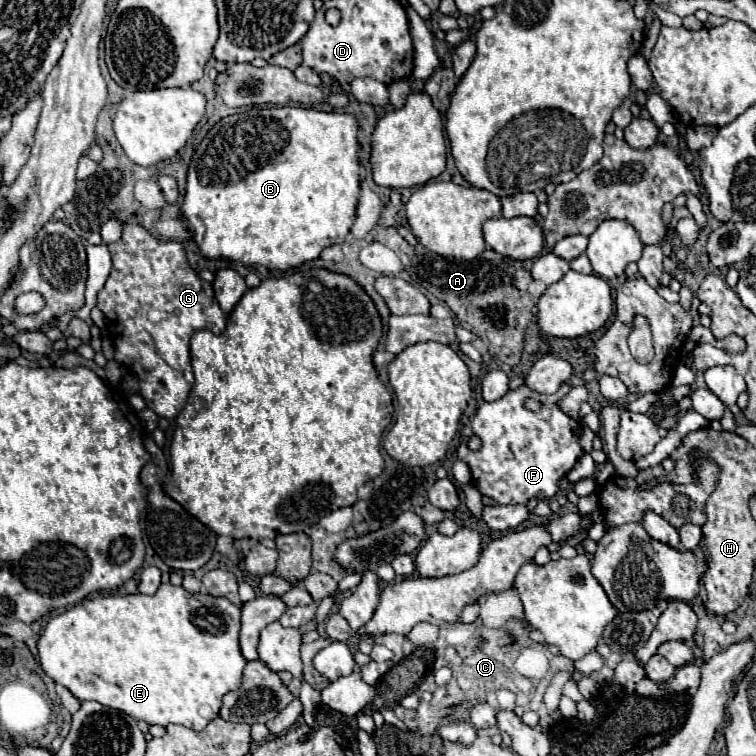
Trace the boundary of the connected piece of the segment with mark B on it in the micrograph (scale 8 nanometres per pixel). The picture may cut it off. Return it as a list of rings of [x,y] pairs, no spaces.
[[[276,106],[276,108],[250,108],[248,112],[234,114],[222,118],[200,142],[196,148],[190,168],[188,168],[188,180],[186,180],[186,196],[182,202],[182,218],[192,232],[192,240],[198,246],[198,252],[204,258],[210,260],[230,260],[230,262],[242,262],[244,266],[262,264],[266,268],[274,270],[290,270],[294,266],[300,266],[304,262],[316,260],[320,252],[326,246],[340,244],[346,240],[350,226],[356,218],[356,202],[360,192],[360,180],[358,180],[358,124],[352,114],[338,114],[338,112],[318,112],[312,108],[296,108],[296,106]]]

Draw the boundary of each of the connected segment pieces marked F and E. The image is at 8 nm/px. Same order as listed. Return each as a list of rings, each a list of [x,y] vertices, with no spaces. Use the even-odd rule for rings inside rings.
[[[562,384],[556,394],[538,394],[528,386],[508,390],[500,400],[484,402],[474,420],[472,430],[482,440],[482,448],[472,452],[466,444],[458,446],[458,460],[466,462],[472,472],[472,486],[496,504],[526,504],[532,496],[550,500],[560,490],[560,480],[572,470],[582,456],[578,444],[580,424],[566,416],[558,408],[558,400],[570,392],[568,384]],[[524,398],[536,398],[542,402],[540,412],[526,410]]]
[[[162,584],[154,596],[90,596],[50,618],[38,640],[38,658],[46,676],[68,688],[80,702],[96,700],[150,726],[180,724],[204,730],[218,716],[222,696],[242,682],[246,660],[238,650],[238,630],[240,606],[228,598],[188,594],[182,586]]]

